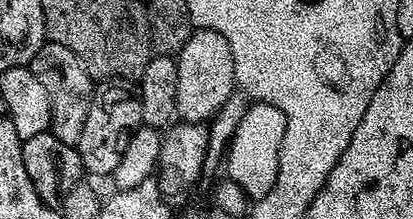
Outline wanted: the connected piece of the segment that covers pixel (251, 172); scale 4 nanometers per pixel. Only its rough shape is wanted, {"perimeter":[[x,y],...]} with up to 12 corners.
{"perimeter":[[247,108],[225,154],[248,199],[276,184],[287,115]]}

